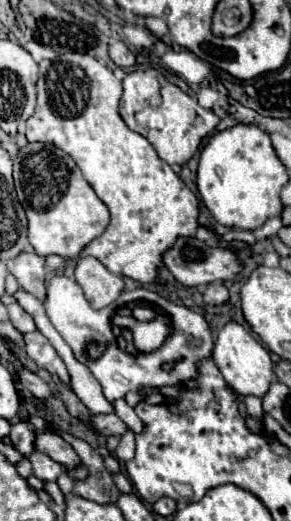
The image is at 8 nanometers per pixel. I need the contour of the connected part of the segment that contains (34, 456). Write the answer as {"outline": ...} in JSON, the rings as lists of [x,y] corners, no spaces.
{"outline":[[[33,450],[31,456],[29,456],[31,464],[33,464],[33,474],[43,480],[43,482],[49,482],[49,480],[57,480],[57,476],[63,472],[63,466],[57,464],[55,460],[51,460],[47,454],[39,452],[39,450]]]}

